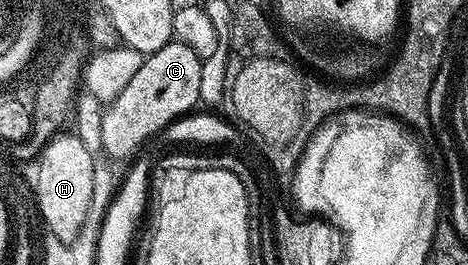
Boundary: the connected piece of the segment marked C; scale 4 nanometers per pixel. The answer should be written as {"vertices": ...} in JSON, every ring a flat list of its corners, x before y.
{"vertices":[[171,40,163,48,144,59,139,72,127,83,127,88,116,96,115,100,104,107,102,116,102,148,106,155,113,158,125,158,132,150,137,150,141,145,150,141,145,132,141,132,141,118,157,118,157,106,177,106,177,104,192,104,196,107,201,102,199,96,199,72,203,59,187,44]]}

